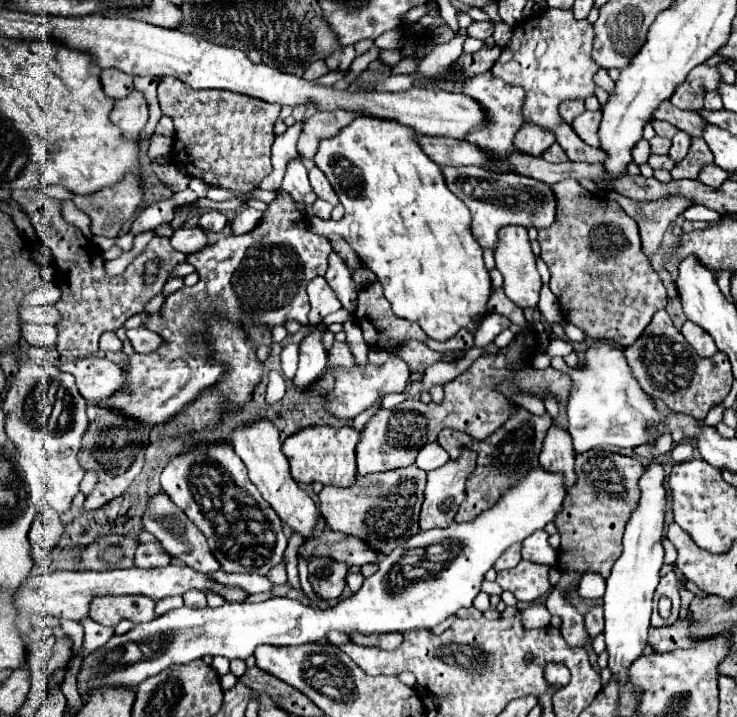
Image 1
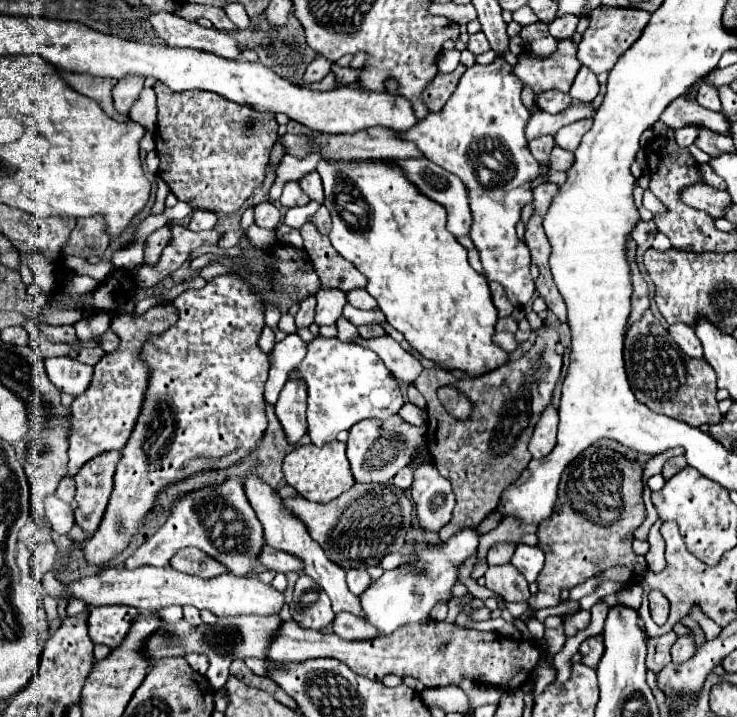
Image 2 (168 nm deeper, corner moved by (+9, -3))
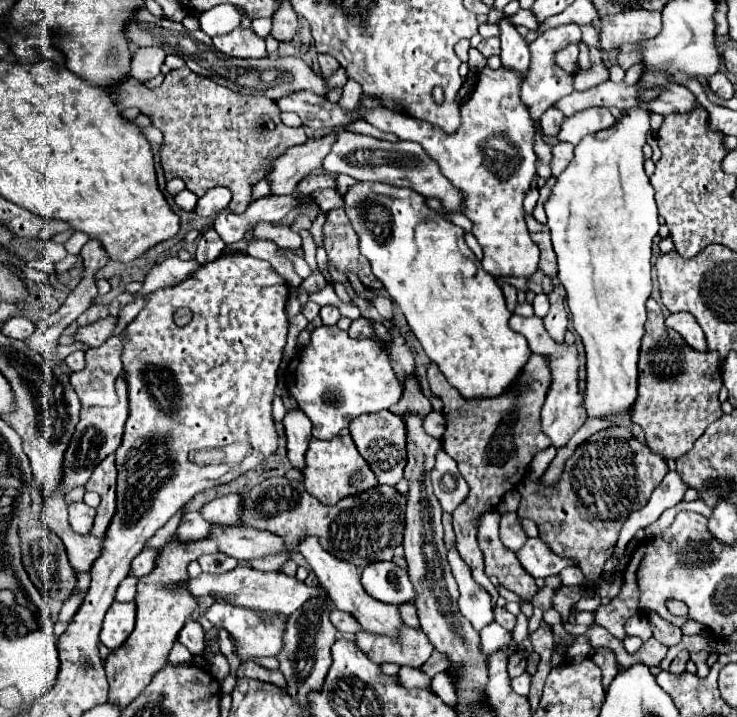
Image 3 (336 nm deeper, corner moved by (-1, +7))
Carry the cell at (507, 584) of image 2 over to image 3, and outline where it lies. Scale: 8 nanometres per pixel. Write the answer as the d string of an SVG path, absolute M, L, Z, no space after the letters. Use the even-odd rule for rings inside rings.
M488 511L482 515L478 525L478 543L484 553L486 563L486 575L498 577L500 585L514 591L522 599L532 599L538 591L536 581L522 569L522 563L518 561L516 553L506 549L498 537L498 523L500 523L498 511Z

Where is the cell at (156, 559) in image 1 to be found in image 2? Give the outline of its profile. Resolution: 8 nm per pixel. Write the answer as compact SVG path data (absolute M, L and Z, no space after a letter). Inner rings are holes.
M228 479L218 487L206 487L200 489L180 501L174 503L172 513L164 527L156 535L152 535L148 541L144 541L132 557L126 559L124 567L136 569L142 565L152 567L164 567L170 563L174 553L184 547L198 547L204 553L212 555L216 561L228 567L234 575L248 575L250 569L254 569L256 555L260 553L264 543L260 521L256 519L256 513L252 511L244 487L238 479Z

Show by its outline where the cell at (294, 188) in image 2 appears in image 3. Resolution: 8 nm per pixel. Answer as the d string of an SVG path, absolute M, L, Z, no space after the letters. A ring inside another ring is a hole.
M318 189L314 193L310 193L310 197L320 205L322 211L332 211L344 205L344 199L338 195L336 189Z

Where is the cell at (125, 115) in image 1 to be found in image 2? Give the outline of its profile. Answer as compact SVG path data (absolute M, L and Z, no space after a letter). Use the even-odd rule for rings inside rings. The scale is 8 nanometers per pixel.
M126 75L124 79L120 79L114 87L116 109L120 113L128 113L142 89L144 89L144 77L142 75Z

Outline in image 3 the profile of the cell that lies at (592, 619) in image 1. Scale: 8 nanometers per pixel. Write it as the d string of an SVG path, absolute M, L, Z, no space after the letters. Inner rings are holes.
M598 647L598 649L594 649L590 659L602 669L602 685L608 687L610 681L614 679L614 675L618 673L618 663L616 663L614 651L608 647Z

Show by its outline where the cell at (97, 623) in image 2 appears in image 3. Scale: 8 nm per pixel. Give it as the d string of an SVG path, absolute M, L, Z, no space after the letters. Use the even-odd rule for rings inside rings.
M114 601L104 617L104 625L100 631L100 641L114 651L116 647L120 647L128 635L134 629L134 619L136 619L136 603L118 603Z

